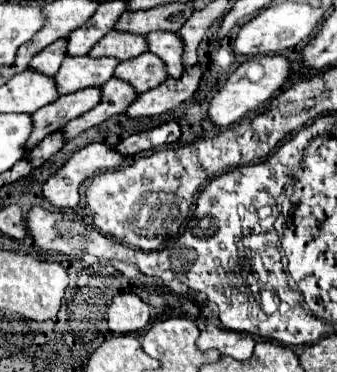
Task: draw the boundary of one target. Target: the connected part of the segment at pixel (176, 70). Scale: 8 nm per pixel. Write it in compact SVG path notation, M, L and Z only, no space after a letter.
M150 32L146 36L146 42L148 42L148 52L156 54L164 62L166 74L170 78L180 78L184 72L180 64L182 40L172 32Z

